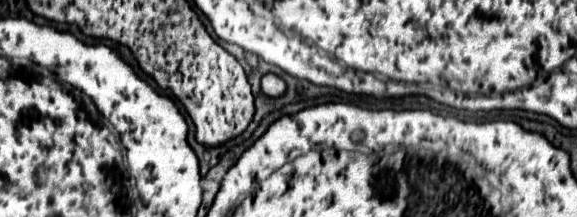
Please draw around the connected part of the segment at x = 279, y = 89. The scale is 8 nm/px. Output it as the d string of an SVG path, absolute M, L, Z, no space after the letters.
M264 74L262 76L262 92L266 96L276 98L276 96L282 96L284 90L286 90L286 82L282 78L278 78L276 74Z

